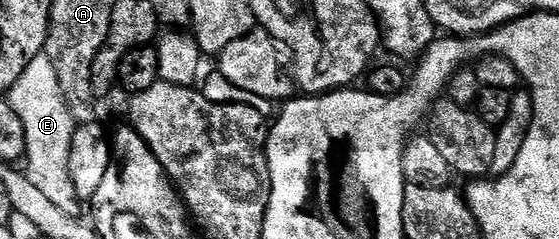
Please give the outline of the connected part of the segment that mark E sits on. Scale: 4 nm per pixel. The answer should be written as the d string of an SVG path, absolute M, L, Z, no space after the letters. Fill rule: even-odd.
M44 51L38 53L25 69L21 82L23 109L21 116L25 127L26 151L24 153L27 178L42 194L57 206L66 208L76 202L76 196L67 176L68 155L71 141L77 128L70 104L64 99L60 80L53 68L52 60Z

